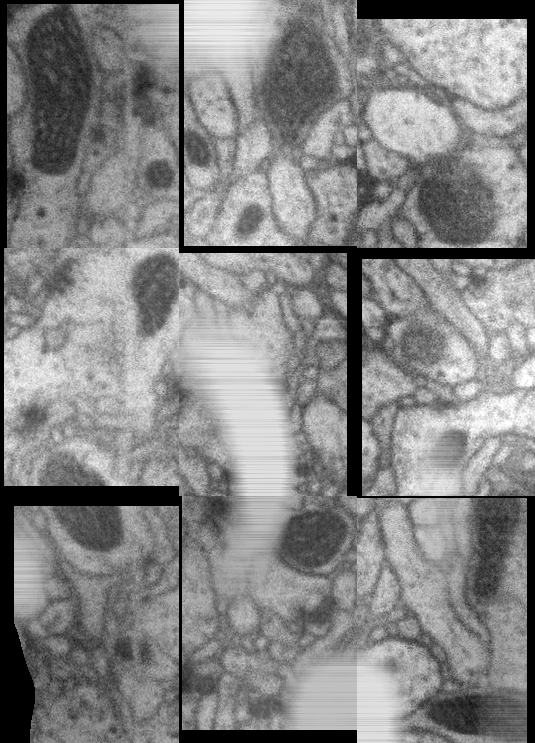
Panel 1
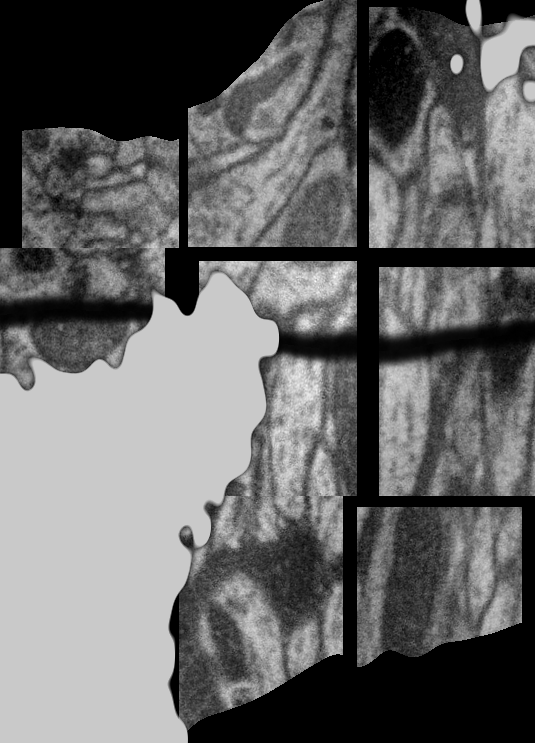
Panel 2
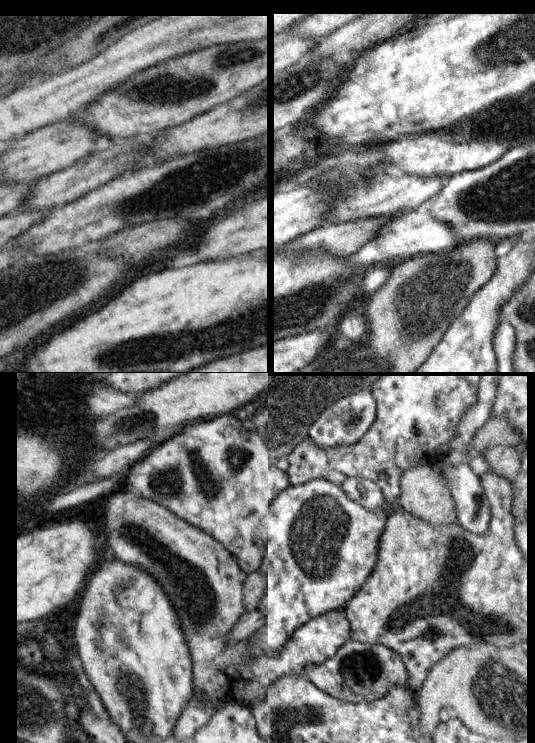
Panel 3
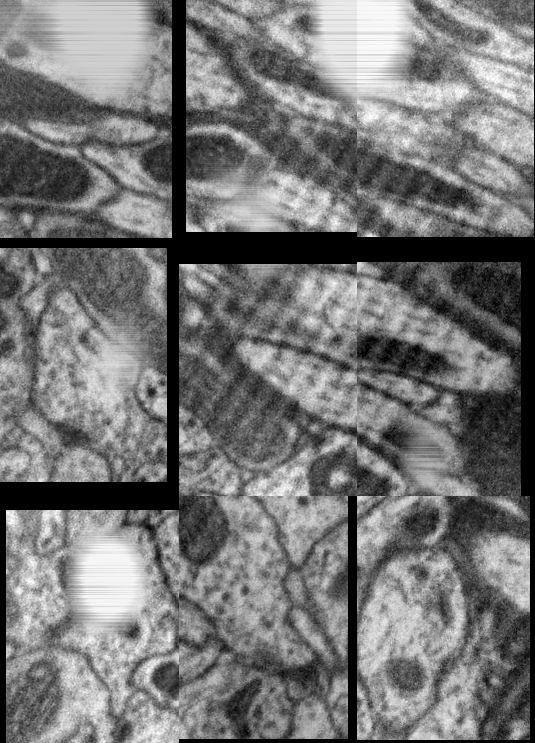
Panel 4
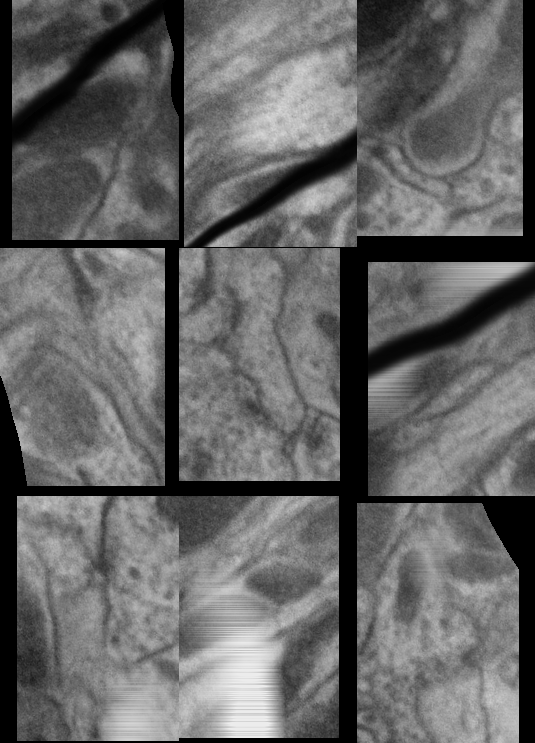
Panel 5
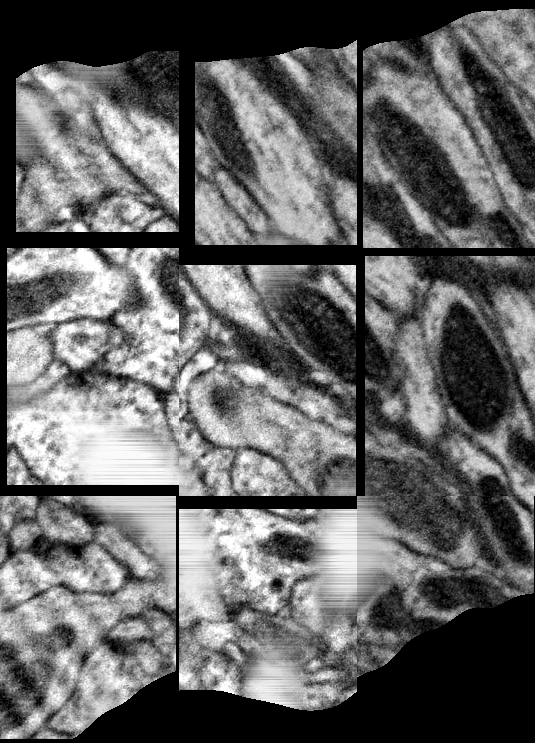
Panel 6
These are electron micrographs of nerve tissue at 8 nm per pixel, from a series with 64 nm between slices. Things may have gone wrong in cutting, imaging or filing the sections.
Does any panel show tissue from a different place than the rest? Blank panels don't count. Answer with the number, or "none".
1

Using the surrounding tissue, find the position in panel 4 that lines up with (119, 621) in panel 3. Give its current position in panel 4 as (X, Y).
(427, 617)

